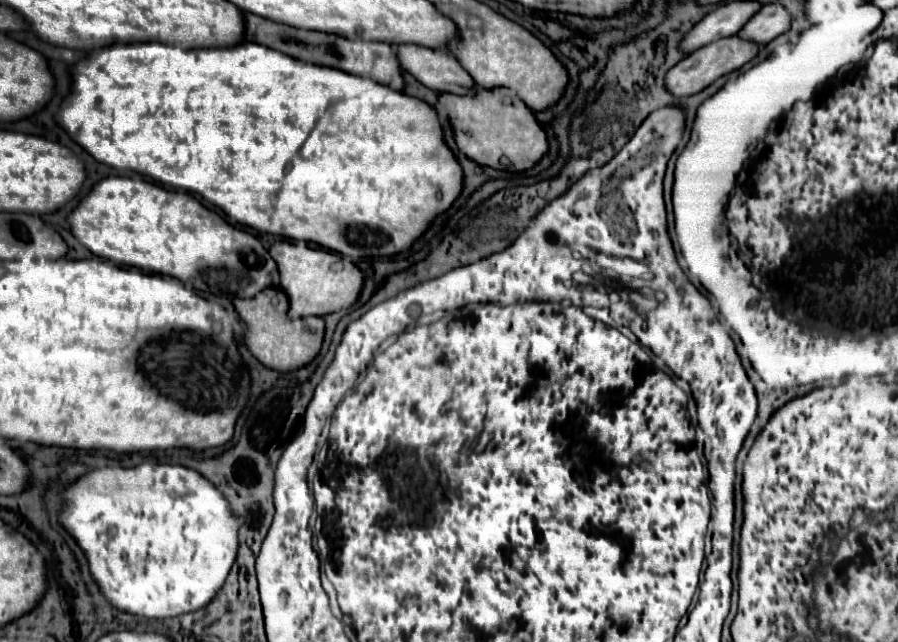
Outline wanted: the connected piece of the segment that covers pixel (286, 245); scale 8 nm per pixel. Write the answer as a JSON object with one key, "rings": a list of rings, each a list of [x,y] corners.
{"rings":[[[275,242],[269,248],[271,258],[279,270],[279,286],[289,296],[289,316],[325,316],[343,308],[349,308],[363,286],[363,274],[359,268],[339,254],[317,250],[305,242]]]}

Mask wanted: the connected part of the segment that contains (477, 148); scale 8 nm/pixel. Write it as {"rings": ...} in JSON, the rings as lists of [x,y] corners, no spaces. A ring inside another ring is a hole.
{"rings":[[[503,88],[479,90],[477,94],[439,94],[439,104],[445,106],[457,148],[471,160],[499,170],[527,170],[547,152],[547,136],[533,118],[533,112]]]}

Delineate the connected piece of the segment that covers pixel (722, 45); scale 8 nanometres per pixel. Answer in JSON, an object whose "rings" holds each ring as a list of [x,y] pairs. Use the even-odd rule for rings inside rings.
{"rings":[[[735,36],[723,38],[723,40],[715,40],[699,50],[695,50],[693,54],[689,54],[685,60],[681,60],[679,64],[675,64],[667,74],[665,74],[665,88],[671,96],[675,98],[683,98],[683,96],[693,96],[697,92],[701,92],[703,88],[707,88],[709,84],[713,84],[717,78],[741,68],[747,60],[751,60],[755,54],[759,52],[757,44],[751,42],[743,42]]]}

